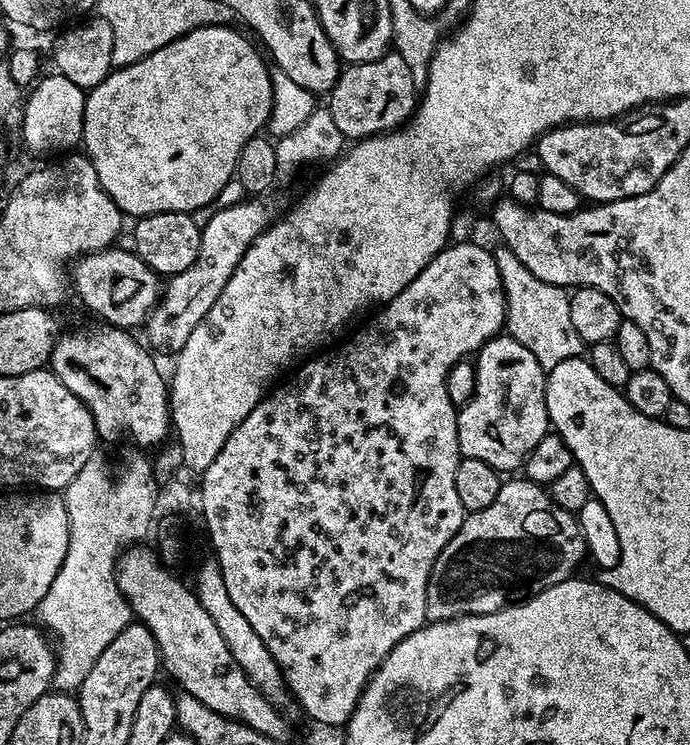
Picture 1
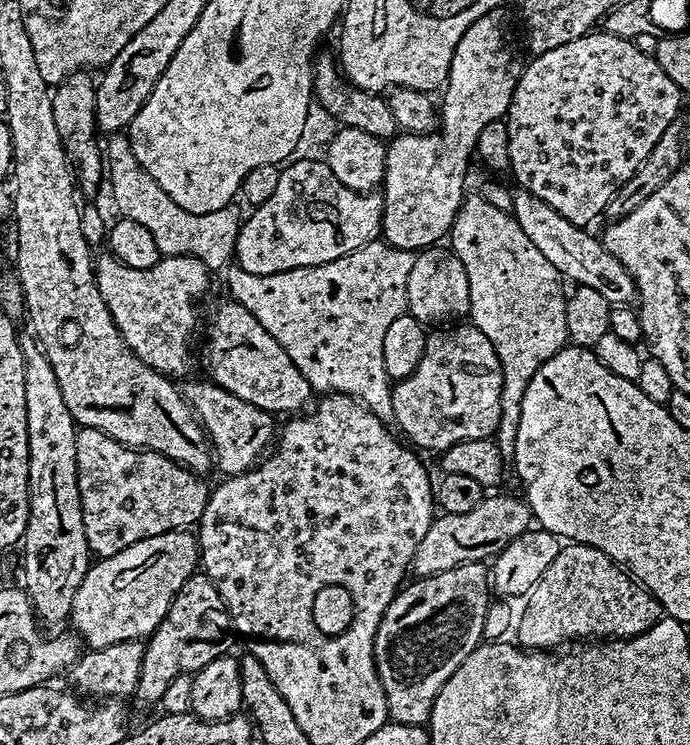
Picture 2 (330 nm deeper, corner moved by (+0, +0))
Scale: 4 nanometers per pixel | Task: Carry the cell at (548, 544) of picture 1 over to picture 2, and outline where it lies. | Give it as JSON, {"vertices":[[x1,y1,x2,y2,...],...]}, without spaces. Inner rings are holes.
{"vertices":[[483,563,460,564,457,568,442,570,433,576,413,579,405,583,390,602,376,635,376,669,386,694,388,715,397,724,424,726,432,715,432,704,442,686,454,670,466,662,475,648,481,647,483,623,489,605,484,595,490,592,490,572]]}

